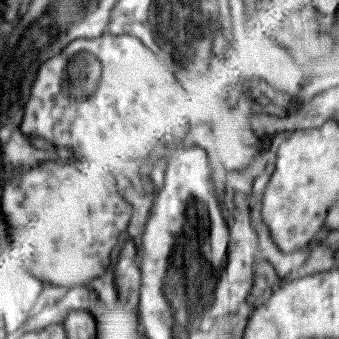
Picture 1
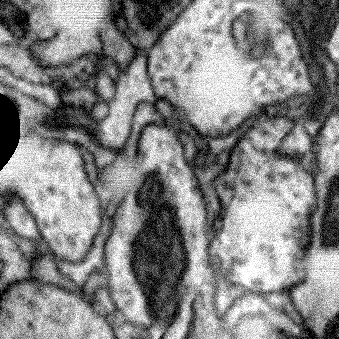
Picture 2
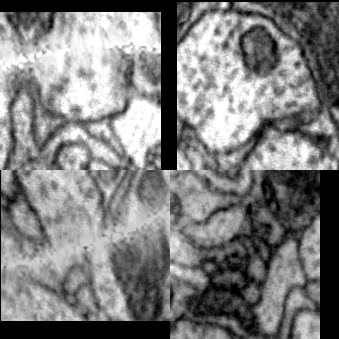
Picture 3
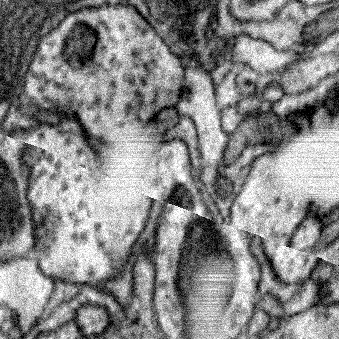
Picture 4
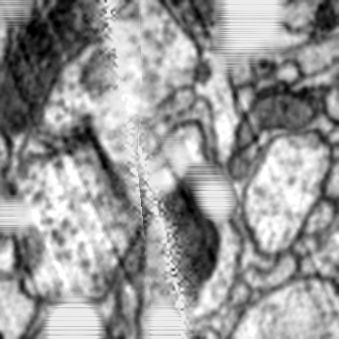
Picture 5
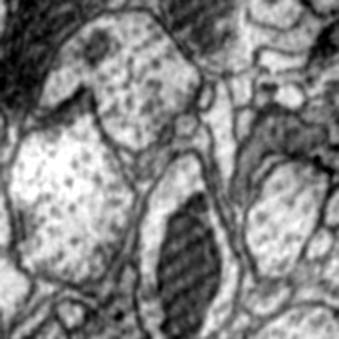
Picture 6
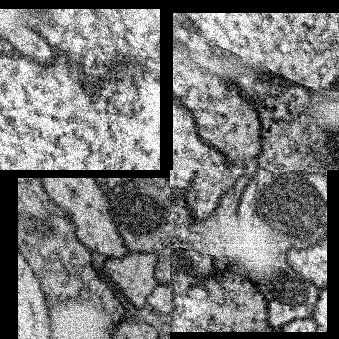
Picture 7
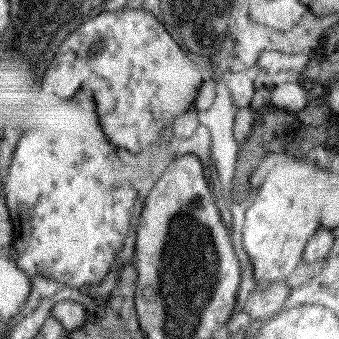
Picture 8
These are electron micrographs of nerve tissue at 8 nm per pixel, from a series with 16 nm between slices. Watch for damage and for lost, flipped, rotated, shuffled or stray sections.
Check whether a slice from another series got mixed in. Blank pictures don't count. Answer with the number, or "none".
7

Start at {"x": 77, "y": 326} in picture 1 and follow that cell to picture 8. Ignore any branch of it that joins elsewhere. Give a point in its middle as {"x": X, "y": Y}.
{"x": 72, "y": 315}

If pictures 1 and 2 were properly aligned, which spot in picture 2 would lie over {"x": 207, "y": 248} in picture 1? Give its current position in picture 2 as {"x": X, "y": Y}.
{"x": 141, "y": 222}

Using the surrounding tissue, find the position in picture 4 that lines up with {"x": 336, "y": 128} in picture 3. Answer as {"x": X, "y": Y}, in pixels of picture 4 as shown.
{"x": 2, "y": 122}

